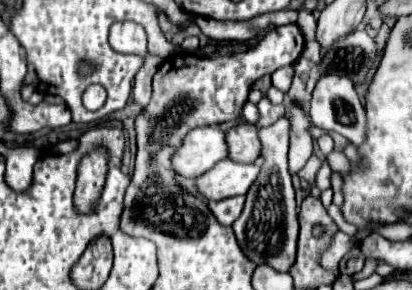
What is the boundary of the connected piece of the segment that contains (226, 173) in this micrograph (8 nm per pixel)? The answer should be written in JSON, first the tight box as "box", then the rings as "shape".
{"box":[195,159,257,201],"shape":[[[223,159],[205,171],[205,175],[199,175],[195,179],[195,187],[207,201],[221,201],[227,197],[245,195],[257,175],[257,165]]]}

